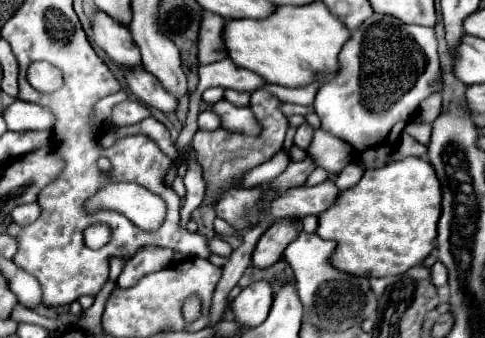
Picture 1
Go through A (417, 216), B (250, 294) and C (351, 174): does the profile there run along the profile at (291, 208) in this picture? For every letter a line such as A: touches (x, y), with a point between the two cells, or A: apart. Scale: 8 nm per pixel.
A: touches (331, 205)
B: apart
C: touches (336, 186)

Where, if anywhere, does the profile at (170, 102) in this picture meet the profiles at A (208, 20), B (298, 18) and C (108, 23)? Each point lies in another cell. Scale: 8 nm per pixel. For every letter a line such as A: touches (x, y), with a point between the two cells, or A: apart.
A: apart
B: apart
C: touches (130, 67)

